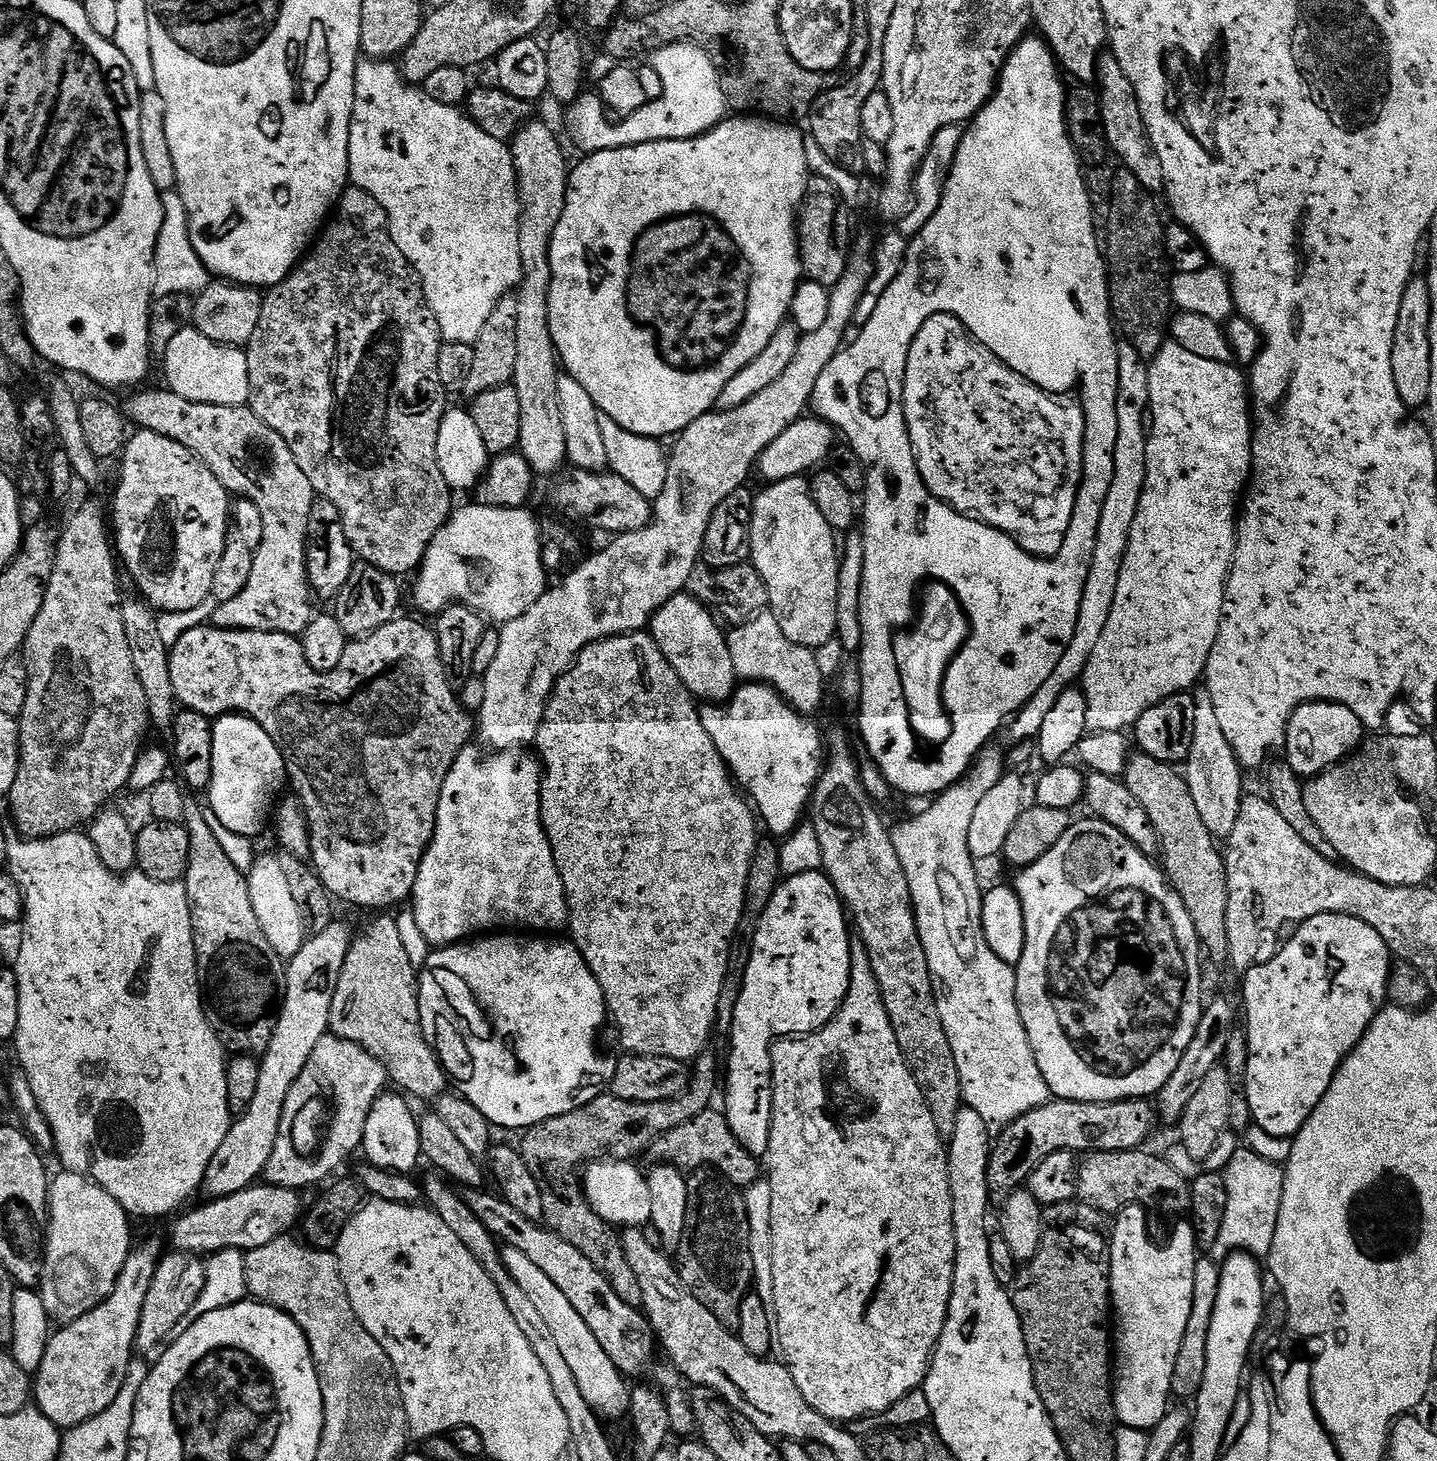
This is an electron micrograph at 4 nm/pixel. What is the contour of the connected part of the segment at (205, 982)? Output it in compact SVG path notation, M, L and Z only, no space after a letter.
M196 802L189 803L183 825L190 834L190 862L188 863L186 883L188 885L188 897L192 899L192 928L196 931L196 964L200 967L200 983L206 997L208 1020L211 1022L212 1029L215 1030L219 1042L224 1045L225 1049L231 1050L236 1054L262 1054L268 1049L270 1042L274 1038L274 1030L278 1026L278 1018L284 1008L284 991L288 985L286 960L285 957L280 956L274 950L274 946L270 946L270 938L266 938L266 934L260 925L258 914L254 912L254 902L248 889L247 875L243 871L240 873L239 866L232 861L231 854L224 849L223 842L216 837L217 829L214 827L209 813L204 808L203 810L196 805Z

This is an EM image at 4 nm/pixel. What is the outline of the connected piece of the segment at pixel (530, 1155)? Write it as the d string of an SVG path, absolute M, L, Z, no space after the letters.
M708 1055L696 1057L692 1083L678 1098L662 1102L626 1102L605 1094L578 1110L535 1124L523 1133L524 1141L518 1144L522 1158L526 1158L530 1166L530 1174L538 1178L538 1190L542 1190L543 1221L547 1227L566 1238L570 1246L582 1250L582 1254L586 1254L586 1258L590 1258L590 1262L594 1262L594 1266L608 1279L610 1286L614 1286L614 1294L635 1308L643 1309L644 1306L642 1285L626 1260L620 1232L594 1214L584 1193L580 1171L582 1166L605 1158L631 1161L636 1158L632 1156L640 1156L643 1152L645 1155L663 1132L674 1130L698 1118L698 1114L709 1111L713 1107L716 1079L719 1076L721 1079L722 1068L716 1065L714 1057Z

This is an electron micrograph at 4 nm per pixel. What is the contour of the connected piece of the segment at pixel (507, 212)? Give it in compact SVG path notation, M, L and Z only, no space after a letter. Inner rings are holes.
M361 58L356 61L354 82L354 110L350 122L350 150L348 151L348 175L355 187L373 196L388 216L388 232L398 250L412 263L412 269L420 278L420 286L428 300L430 310L440 327L440 335L450 344L475 345L486 318L494 314L498 302L513 290L519 289L522 278L522 254L518 254L518 226L520 225L520 192L516 189L516 171L512 161L511 147L498 138L490 138L472 121L467 111L454 104L434 102L423 87L410 84L404 79L399 67L382 66L381 61Z

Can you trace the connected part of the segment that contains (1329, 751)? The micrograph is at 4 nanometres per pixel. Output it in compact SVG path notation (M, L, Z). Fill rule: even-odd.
M1309 702L1294 710L1288 723L1288 733L1284 739L1284 748L1288 752L1286 762L1296 776L1311 778L1348 759L1363 745L1365 739L1366 729L1354 710L1341 704Z

